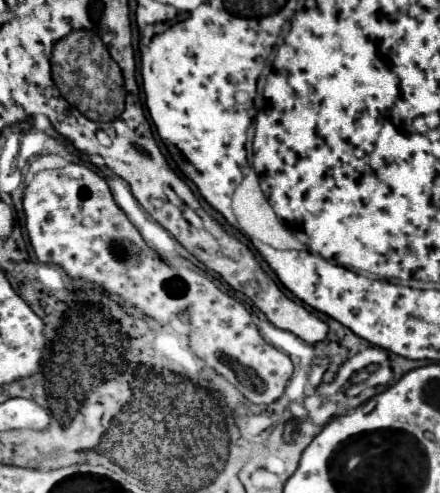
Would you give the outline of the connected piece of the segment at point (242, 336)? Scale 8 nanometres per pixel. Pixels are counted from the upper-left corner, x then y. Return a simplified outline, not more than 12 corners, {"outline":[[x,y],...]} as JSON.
{"outline":[[39,171],[23,211],[41,263],[165,325],[251,403],[291,359],[249,311],[143,243],[107,181]]}

